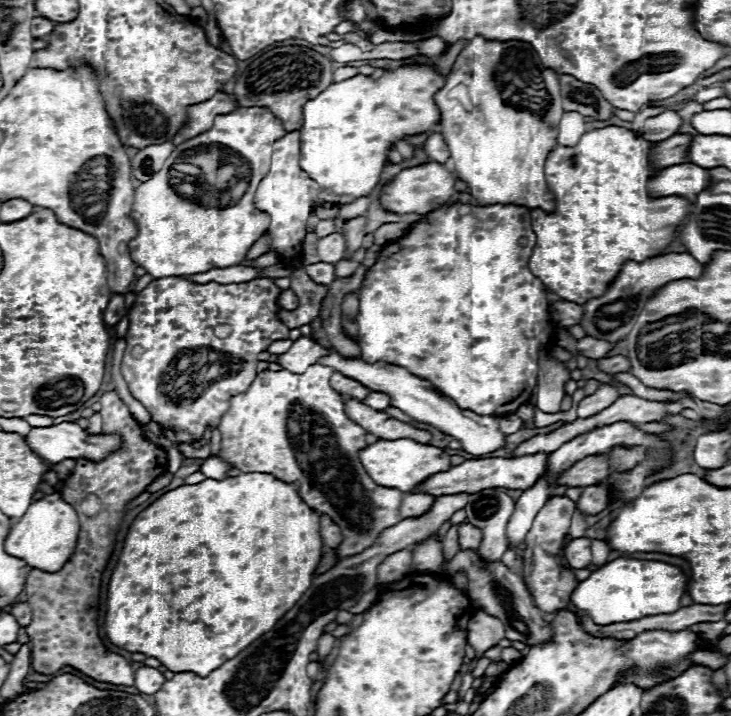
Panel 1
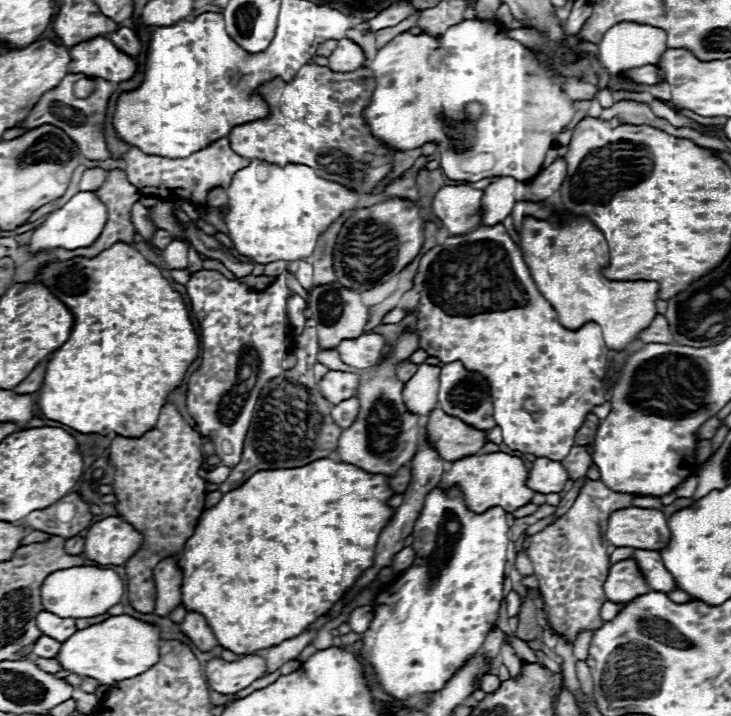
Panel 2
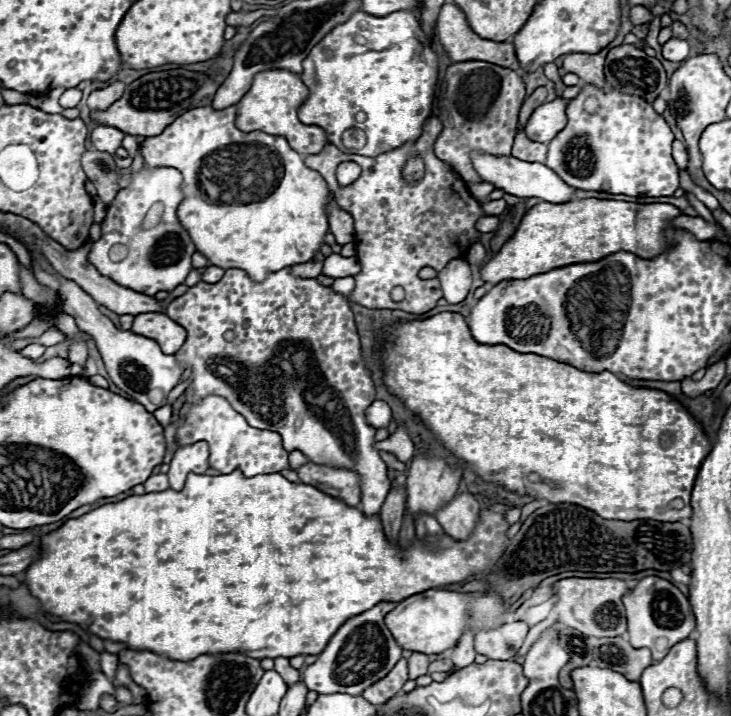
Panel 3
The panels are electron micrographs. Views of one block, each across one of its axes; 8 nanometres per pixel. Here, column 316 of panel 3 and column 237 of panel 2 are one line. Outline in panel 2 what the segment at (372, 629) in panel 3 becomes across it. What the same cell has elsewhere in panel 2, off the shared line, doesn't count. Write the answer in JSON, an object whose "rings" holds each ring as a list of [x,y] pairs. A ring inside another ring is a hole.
{"rings":[[[244,654],[236,662],[212,658],[206,668],[206,682],[220,694],[236,694],[248,688],[254,680],[266,676],[266,658],[258,654]]]}

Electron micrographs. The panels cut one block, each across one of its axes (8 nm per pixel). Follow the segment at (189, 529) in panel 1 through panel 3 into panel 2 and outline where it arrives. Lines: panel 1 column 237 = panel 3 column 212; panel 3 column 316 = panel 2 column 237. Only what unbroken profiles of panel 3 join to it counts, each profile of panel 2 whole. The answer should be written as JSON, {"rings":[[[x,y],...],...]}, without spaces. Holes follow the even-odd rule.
{"rings":[[[330,458],[314,460],[312,464],[306,464],[302,468],[256,472],[238,490],[224,494],[222,500],[214,508],[204,510],[194,534],[186,540],[184,552],[180,558],[180,566],[184,570],[184,578],[182,578],[182,604],[184,604],[184,608],[202,614],[206,618],[208,626],[212,628],[218,644],[232,650],[234,654],[252,654],[252,652],[276,646],[284,640],[290,640],[290,638],[302,634],[312,622],[316,622],[316,618],[324,616],[328,612],[328,608],[332,608],[332,604],[336,604],[336,600],[340,600],[344,596],[344,592],[348,592],[348,588],[352,588],[352,584],[364,574],[364,570],[374,566],[378,536],[394,514],[394,508],[388,506],[388,500],[392,496],[394,496],[394,492],[392,492],[388,478],[384,474],[370,474],[370,472],[364,472],[362,468],[358,468],[354,464],[334,462]]]}

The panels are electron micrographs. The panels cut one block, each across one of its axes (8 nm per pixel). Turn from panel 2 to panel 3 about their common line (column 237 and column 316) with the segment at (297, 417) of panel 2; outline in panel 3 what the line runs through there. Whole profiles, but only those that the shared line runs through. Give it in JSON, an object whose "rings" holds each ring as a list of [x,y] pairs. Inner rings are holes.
{"rings":[[[304,464],[296,470],[300,476],[300,482],[310,484],[328,496],[334,496],[342,500],[346,506],[356,508],[360,504],[360,488],[358,488],[358,476],[348,470],[334,470],[318,464]]]}

